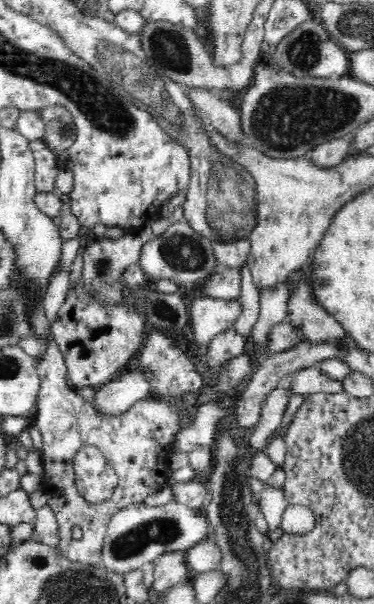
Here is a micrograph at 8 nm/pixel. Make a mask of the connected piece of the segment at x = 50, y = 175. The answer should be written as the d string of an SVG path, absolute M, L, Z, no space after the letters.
M44 140L30 142L30 150L33 152L35 160L34 179L36 192L57 193L55 177L61 171L58 155Z

